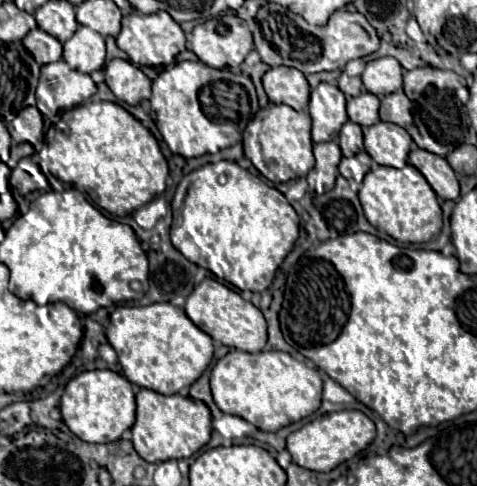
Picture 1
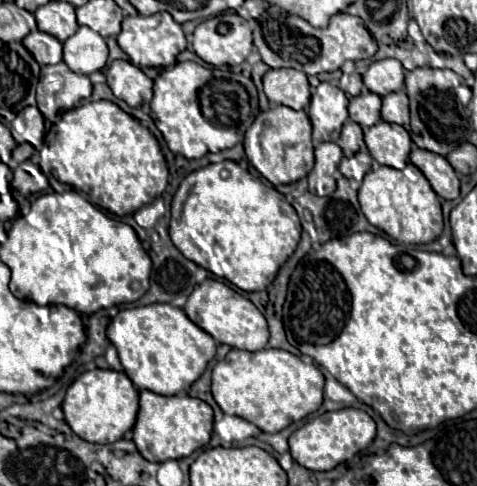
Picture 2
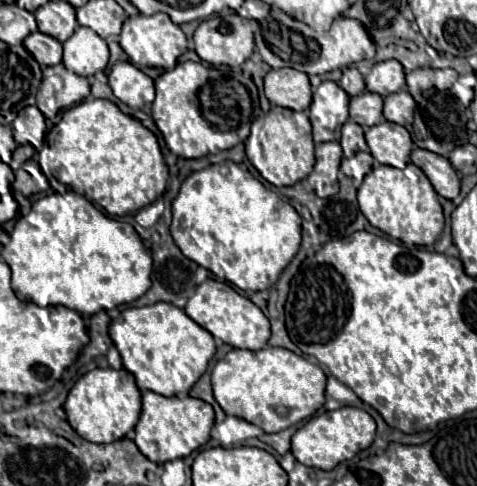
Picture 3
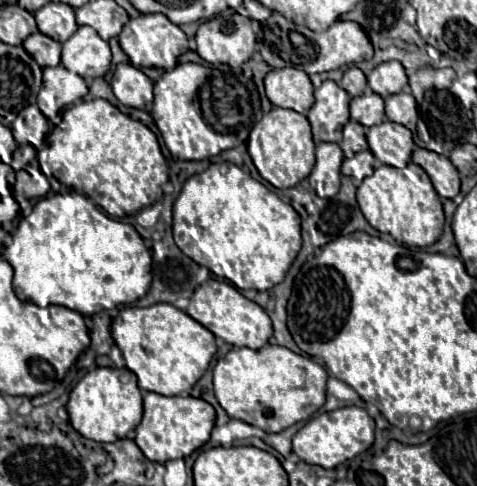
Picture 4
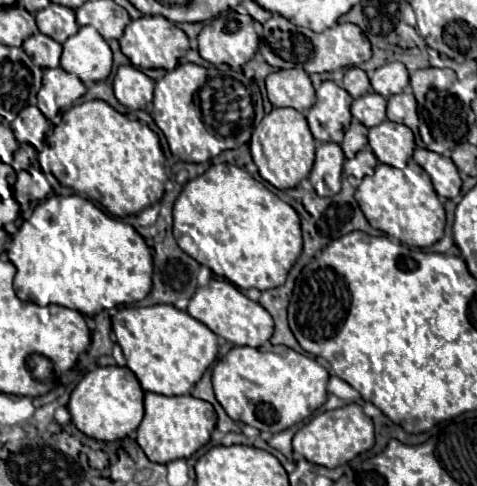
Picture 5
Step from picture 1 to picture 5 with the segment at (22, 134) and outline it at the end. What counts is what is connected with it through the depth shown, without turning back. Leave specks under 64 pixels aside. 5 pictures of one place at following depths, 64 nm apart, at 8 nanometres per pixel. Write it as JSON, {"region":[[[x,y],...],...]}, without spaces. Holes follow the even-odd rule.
{"region":[[[35,105],[26,106],[18,113],[16,120],[12,122],[12,132],[18,142],[28,142],[36,150],[44,148],[44,138],[50,128],[50,122],[44,118]]]}

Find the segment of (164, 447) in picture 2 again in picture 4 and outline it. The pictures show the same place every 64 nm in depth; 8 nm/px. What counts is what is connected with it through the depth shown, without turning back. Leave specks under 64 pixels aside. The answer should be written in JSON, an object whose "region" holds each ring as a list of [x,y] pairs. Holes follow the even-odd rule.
{"region":[[[156,392],[144,394],[144,418],[136,428],[136,444],[142,454],[158,464],[176,458],[188,458],[194,450],[210,440],[210,432],[216,420],[214,408],[192,396],[162,396]]]}

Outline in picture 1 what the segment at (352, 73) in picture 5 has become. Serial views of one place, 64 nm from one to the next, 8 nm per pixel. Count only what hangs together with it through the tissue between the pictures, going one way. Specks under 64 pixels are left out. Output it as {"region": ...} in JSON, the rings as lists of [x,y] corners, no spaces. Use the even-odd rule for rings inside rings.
{"region":[[[342,72],[342,76],[338,78],[338,88],[346,94],[346,96],[358,96],[362,92],[362,80],[358,76],[348,76],[346,72]]]}

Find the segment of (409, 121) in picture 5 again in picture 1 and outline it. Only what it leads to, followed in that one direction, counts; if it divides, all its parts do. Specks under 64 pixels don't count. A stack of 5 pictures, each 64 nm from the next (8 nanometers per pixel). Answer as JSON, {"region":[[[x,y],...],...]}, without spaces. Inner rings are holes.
{"region":[[[392,92],[384,96],[380,102],[380,120],[406,126],[410,118],[410,108],[412,108],[412,102],[404,92]]]}

